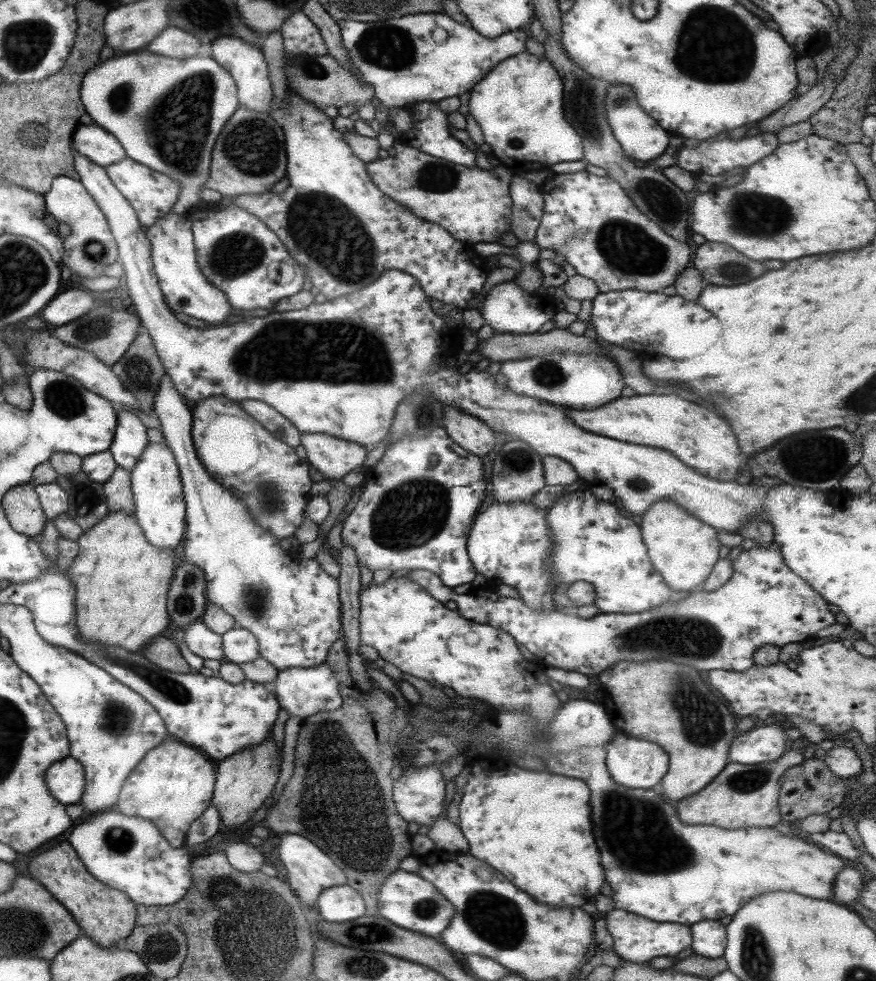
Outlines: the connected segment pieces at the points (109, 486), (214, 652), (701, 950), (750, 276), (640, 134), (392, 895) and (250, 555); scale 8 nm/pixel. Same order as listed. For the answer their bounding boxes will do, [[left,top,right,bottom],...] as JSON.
[[103,466,135,515],[185,620,224,661],[689,920,727,958],[695,241,768,286],[604,84,670,163],[378,870,455,938],[152,372,342,671]]

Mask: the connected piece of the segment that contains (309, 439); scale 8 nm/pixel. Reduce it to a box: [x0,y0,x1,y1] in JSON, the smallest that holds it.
[301,433,369,480]

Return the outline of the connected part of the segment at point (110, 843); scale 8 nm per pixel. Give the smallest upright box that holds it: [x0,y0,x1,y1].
[68,808,192,906]

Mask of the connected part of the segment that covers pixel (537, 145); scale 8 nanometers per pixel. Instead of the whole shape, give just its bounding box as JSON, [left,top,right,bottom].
[469,50,585,173]

